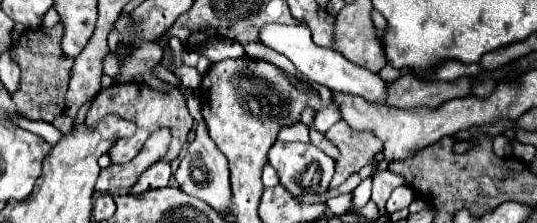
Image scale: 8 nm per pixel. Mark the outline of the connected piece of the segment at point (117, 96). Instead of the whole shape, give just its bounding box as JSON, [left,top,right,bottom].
[86,82,194,164]

